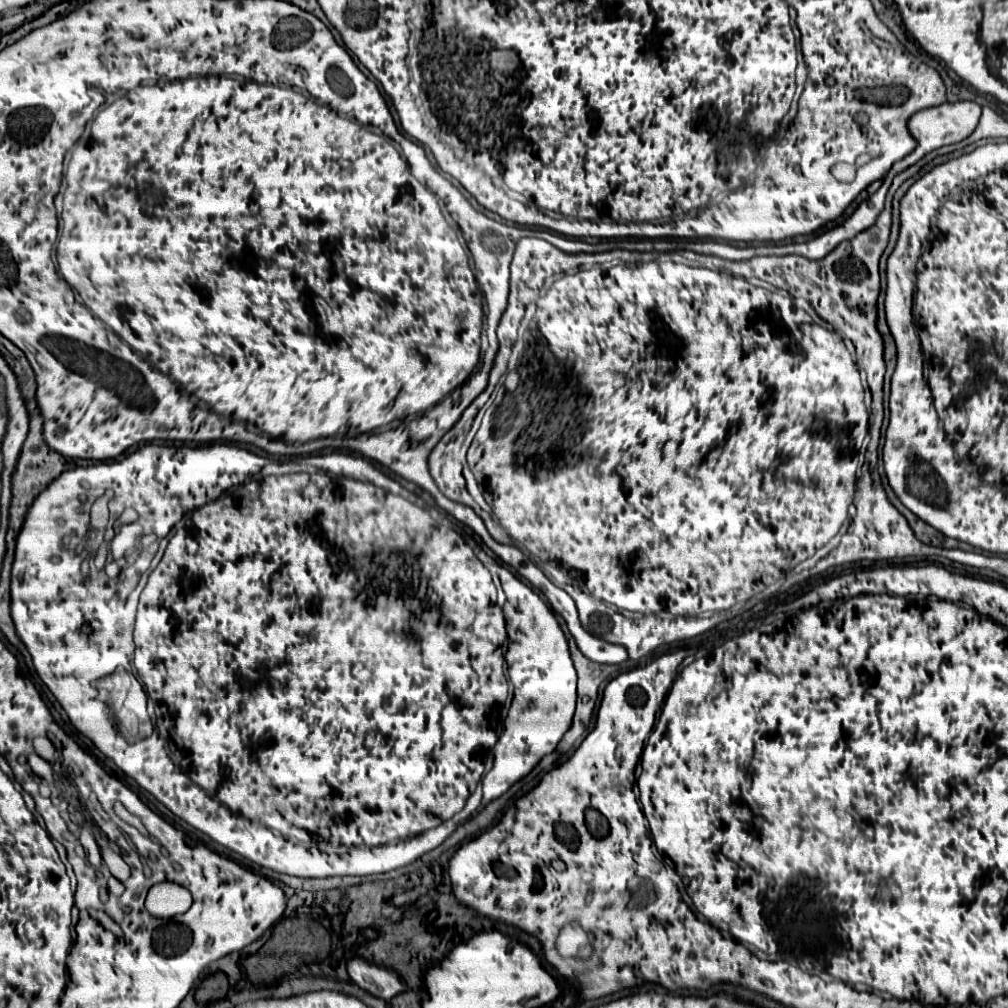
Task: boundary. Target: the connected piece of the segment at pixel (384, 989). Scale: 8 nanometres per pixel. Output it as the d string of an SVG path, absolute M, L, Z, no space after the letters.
M351 959L351 963L347 963L347 971L361 989L381 999L391 999L407 989L395 971L387 971L387 967L375 967L375 963L363 963L363 959Z

